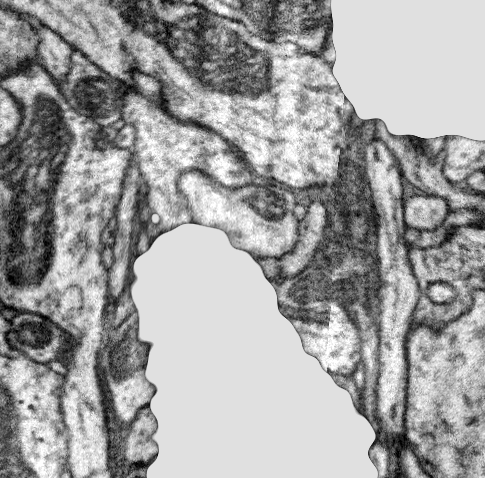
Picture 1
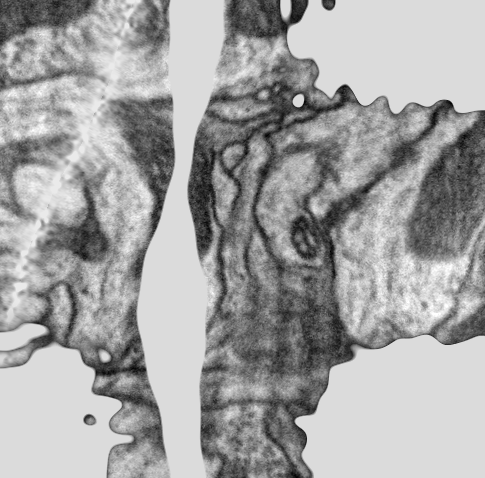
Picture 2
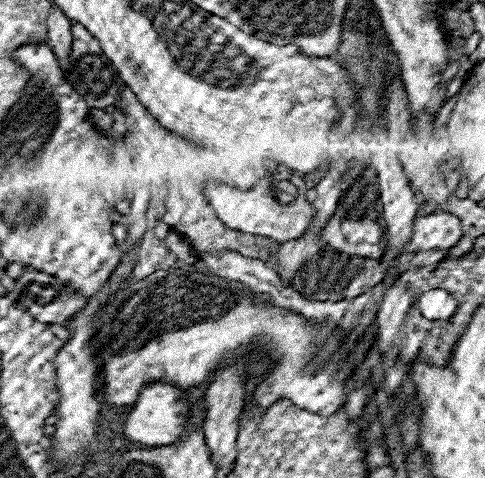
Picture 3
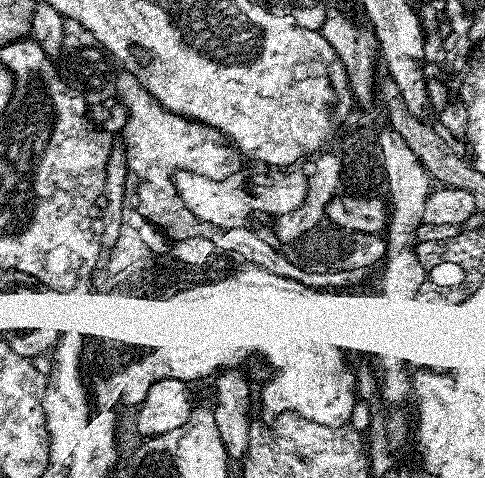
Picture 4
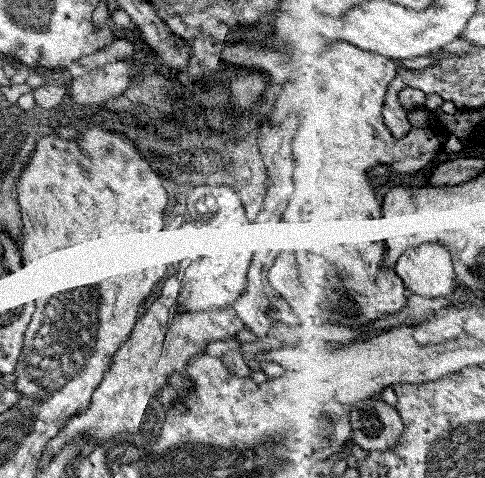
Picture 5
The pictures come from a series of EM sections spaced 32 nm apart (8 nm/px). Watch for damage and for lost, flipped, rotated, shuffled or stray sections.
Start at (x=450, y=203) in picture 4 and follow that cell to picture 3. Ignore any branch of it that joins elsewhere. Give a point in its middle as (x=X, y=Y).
(x=440, y=231)

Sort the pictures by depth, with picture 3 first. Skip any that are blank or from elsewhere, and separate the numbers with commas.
3, 4, 1, 2, 5

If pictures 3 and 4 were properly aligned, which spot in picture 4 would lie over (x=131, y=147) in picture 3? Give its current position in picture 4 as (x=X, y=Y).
(x=128, y=136)

